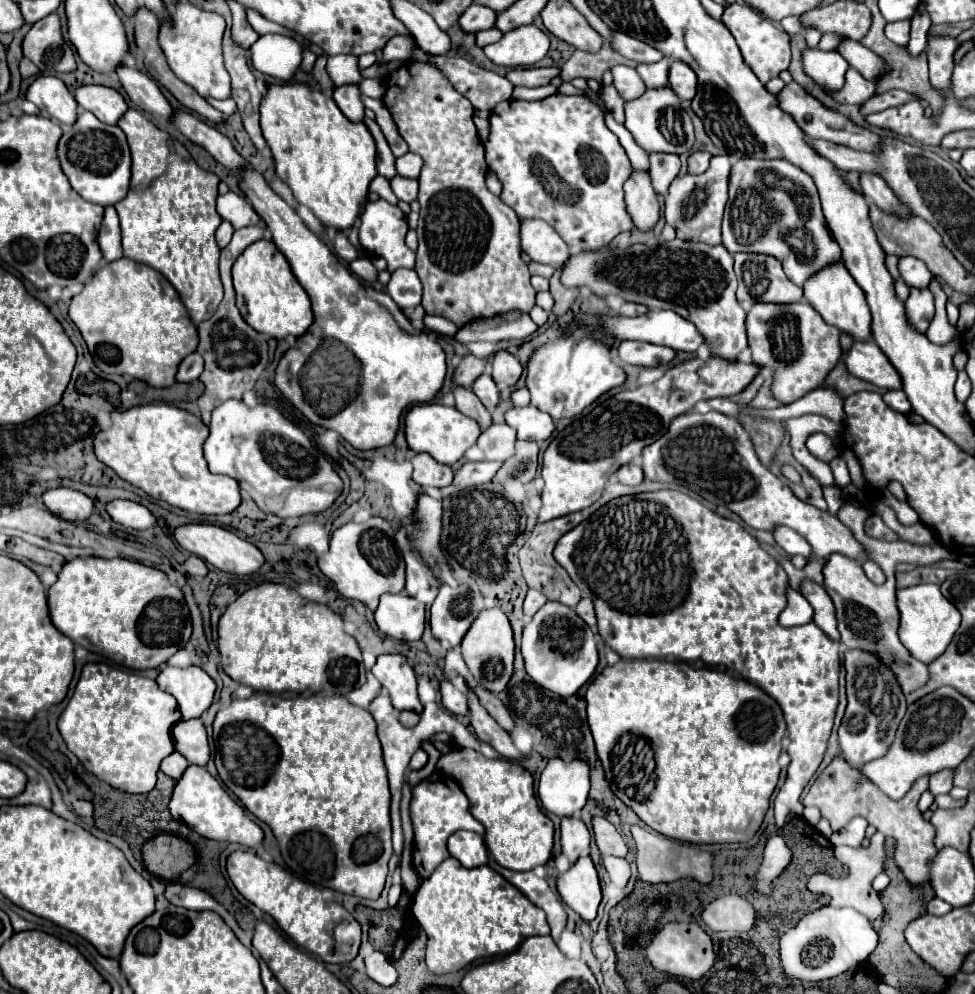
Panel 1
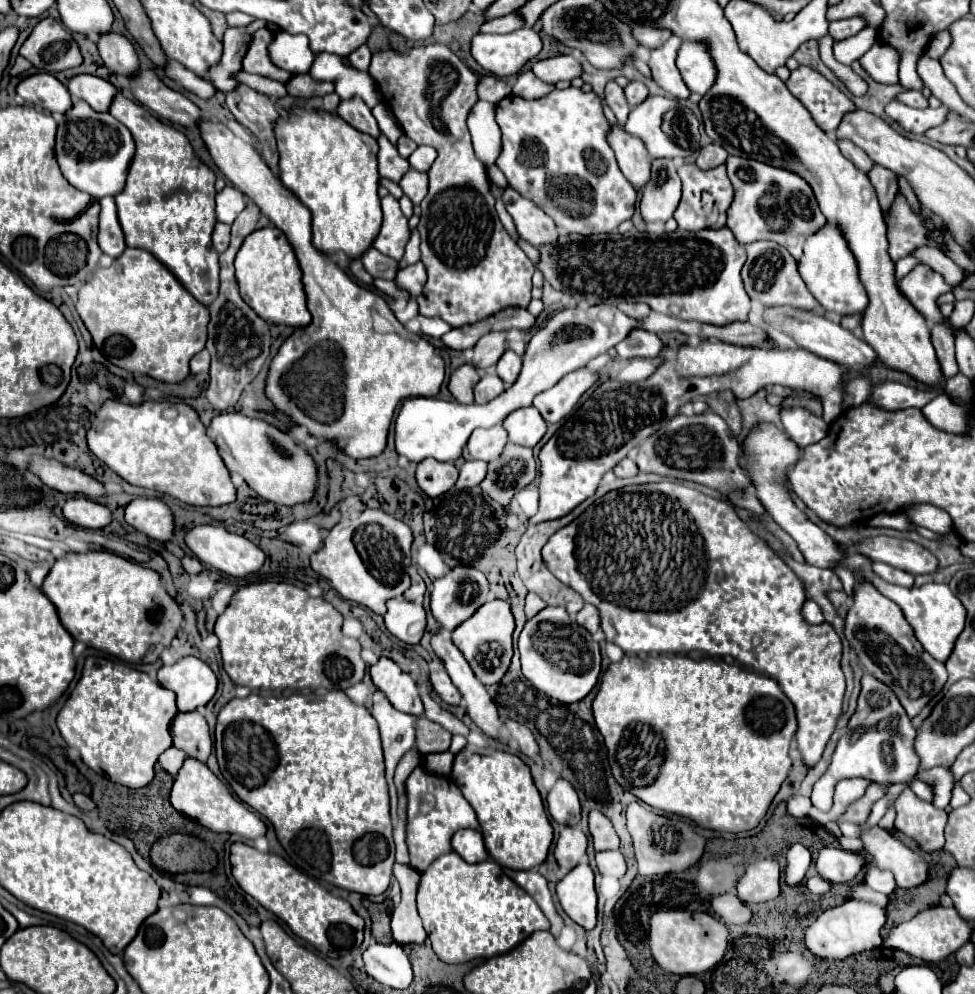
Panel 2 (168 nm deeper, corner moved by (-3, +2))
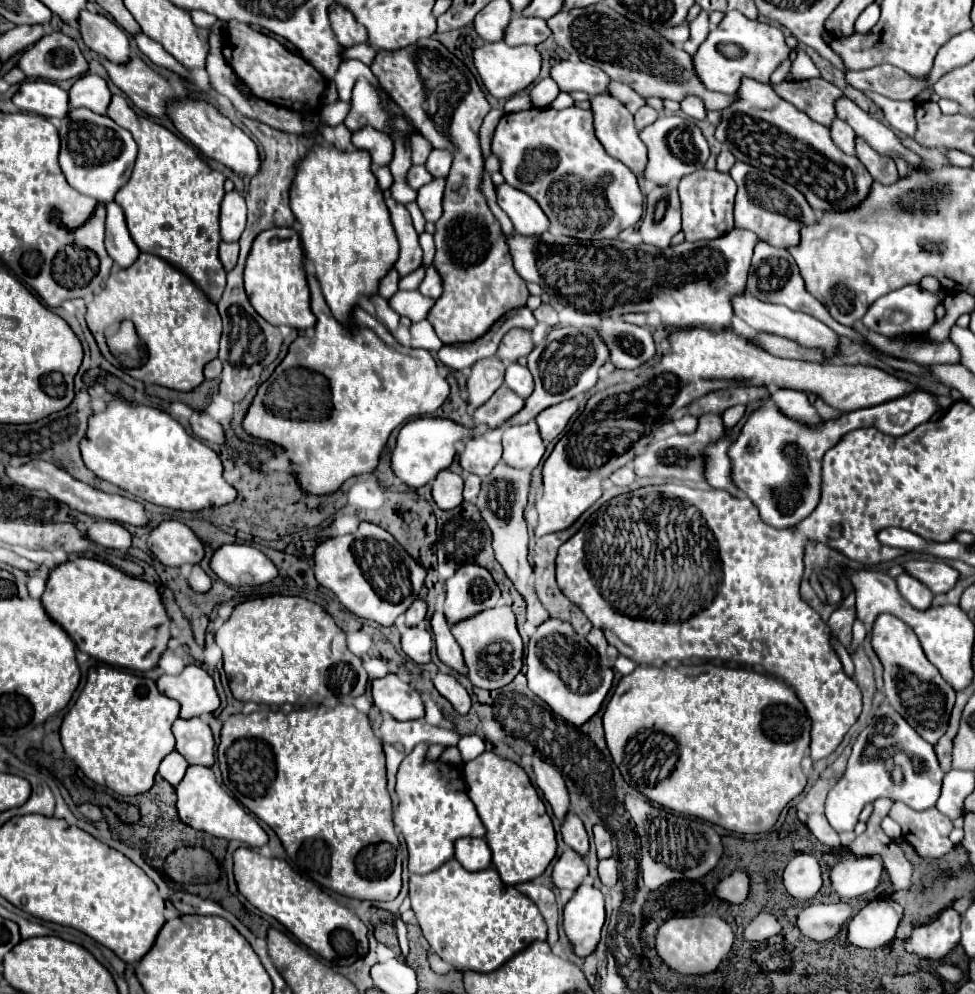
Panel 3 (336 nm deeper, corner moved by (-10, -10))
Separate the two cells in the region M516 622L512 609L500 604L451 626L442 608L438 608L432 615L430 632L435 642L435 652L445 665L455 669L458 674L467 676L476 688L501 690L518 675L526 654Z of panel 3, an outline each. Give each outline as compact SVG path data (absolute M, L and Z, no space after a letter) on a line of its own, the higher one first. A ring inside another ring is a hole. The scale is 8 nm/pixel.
M497 605L476 613L451 626L452 635L460 645L468 680L481 690L501 690L514 680L522 669L525 647L516 628L515 613L508 605Z
M442 608L434 611L430 625L430 632L433 634L435 652L438 654L438 658L451 669L455 669L458 674L465 675L467 673L466 664L464 663L460 645L452 635L451 625L446 620Z

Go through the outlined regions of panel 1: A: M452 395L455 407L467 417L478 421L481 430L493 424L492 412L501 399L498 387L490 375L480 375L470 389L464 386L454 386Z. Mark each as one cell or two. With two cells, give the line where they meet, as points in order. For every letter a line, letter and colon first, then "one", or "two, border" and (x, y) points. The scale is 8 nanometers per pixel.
A: two, border (471, 387), (475, 396), (491, 413)

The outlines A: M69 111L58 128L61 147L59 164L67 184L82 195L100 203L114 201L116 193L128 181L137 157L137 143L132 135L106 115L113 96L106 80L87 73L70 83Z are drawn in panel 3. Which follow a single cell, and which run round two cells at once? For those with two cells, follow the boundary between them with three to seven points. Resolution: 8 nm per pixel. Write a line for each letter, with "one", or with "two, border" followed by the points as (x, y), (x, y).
A: two, border (70, 105), (89, 108), (93, 112), (105, 115)

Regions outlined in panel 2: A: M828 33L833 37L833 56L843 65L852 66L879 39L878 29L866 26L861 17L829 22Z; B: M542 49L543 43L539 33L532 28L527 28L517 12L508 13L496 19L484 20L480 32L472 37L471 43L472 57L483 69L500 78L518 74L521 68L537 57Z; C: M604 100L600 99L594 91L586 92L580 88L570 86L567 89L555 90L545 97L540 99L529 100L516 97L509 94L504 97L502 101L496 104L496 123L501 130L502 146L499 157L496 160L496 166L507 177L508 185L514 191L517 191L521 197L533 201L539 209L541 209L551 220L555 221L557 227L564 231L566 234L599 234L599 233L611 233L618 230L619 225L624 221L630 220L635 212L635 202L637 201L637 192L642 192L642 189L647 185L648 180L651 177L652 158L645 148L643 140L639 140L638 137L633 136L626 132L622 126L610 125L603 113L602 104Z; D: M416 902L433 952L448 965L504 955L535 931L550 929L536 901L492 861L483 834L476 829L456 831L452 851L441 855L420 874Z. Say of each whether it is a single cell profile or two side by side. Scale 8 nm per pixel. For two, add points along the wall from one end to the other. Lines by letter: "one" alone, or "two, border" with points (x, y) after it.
A: two, border (866, 26), (851, 36), (835, 42)
B: two, border (524, 26), (506, 33), (479, 32)
C: two, border (610, 125), (606, 136), (607, 143), (612, 148), (620, 172), (638, 191)
D: two, border (452, 851), (454, 850), (467, 862), (471, 863), (490, 858)

